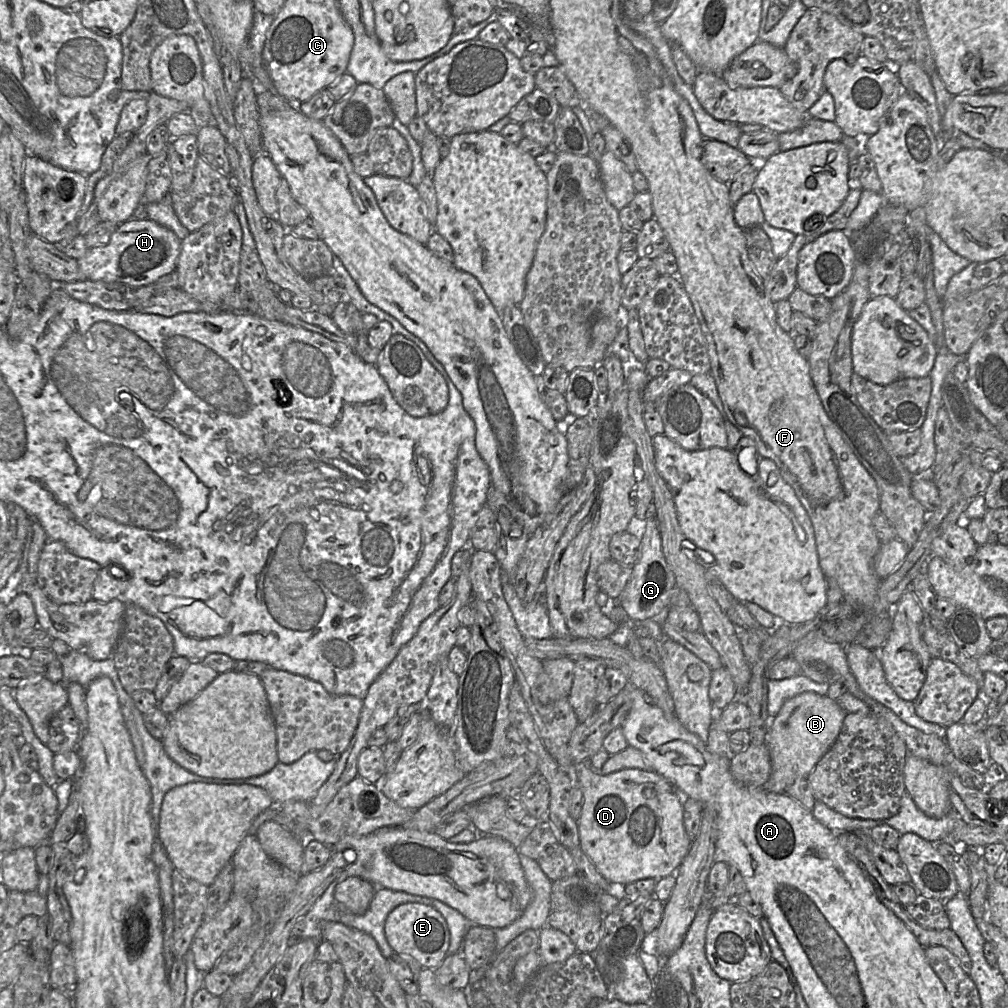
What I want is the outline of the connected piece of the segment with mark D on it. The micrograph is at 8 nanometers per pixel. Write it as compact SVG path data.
M590 760L578 762L574 768L584 797L582 813L577 821L580 848L598 872L609 883L623 885L640 879L657 881L674 875L691 844L683 824L683 798L685 796L667 779L652 770L627 768L602 775L590 767Z

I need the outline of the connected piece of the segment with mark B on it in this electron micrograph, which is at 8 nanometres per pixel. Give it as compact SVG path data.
M803 692L787 699L777 715L770 720L770 727L765 734L764 744L770 756L771 773L763 788L774 793L786 793L786 788L792 785L797 779L807 778L817 762L835 742L846 713L835 700L830 699L826 695L818 695L814 692Z

